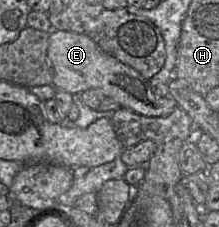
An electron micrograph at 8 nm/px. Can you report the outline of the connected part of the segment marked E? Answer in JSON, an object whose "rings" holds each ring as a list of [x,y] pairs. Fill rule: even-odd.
{"rings":[[[51,30],[48,38],[47,56],[51,68],[52,85],[55,89],[63,90],[73,95],[91,88],[98,88],[104,92],[106,97],[111,97],[118,102],[122,108],[147,117],[166,117],[177,106],[177,102],[170,96],[156,96],[151,89],[149,80],[145,79],[132,67],[123,64],[106,53],[87,35],[65,30]]]}

